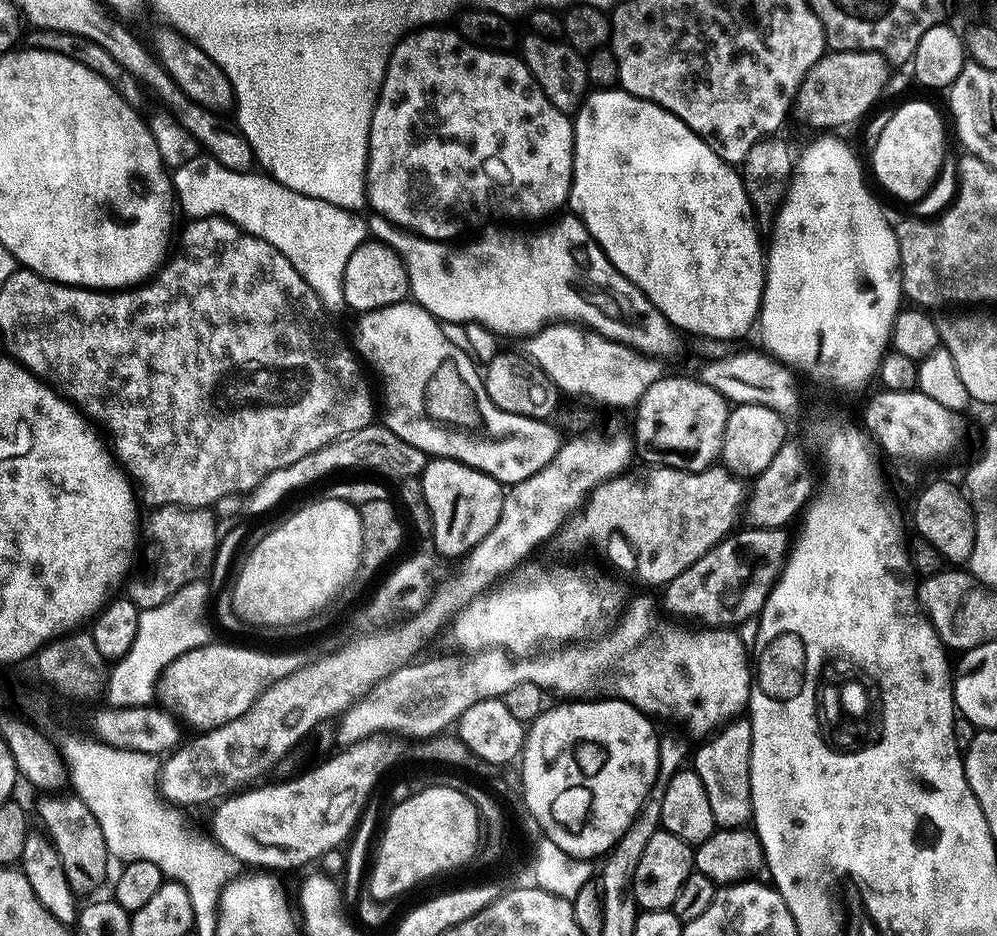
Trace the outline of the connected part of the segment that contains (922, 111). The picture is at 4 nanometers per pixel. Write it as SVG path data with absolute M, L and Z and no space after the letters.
M908 100L901 108L897 107L894 111L892 119L883 127L882 134L878 137L878 144L870 151L870 158L872 158L872 168L870 164L870 172L876 175L876 180L889 192L892 196L897 196L900 200L920 200L932 188L932 183L940 176L940 167L944 164L944 120L940 117L940 112L932 104L927 104L924 100Z

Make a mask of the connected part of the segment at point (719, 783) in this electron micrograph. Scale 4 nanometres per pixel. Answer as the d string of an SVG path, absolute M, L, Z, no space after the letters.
M746 718L728 721L715 734L703 741L700 749L695 749L694 767L702 786L706 786L706 798L710 798L710 811L714 813L720 828L743 828L752 820L752 787L750 786L750 750L752 749L752 723Z

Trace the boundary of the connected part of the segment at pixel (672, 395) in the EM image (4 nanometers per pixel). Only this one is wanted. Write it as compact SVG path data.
M663 375L635 405L634 448L648 466L700 472L720 460L729 401L699 378Z

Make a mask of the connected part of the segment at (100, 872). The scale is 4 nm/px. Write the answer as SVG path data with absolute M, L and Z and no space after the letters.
M64 794L41 795L41 800L36 804L36 812L41 822L48 827L46 836L60 855L62 870L66 870L66 878L73 892L92 892L108 876L108 843L106 838L102 838L102 826L98 826L98 818L90 814L86 802L82 802L75 794L60 795Z

